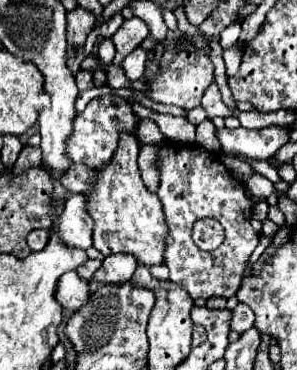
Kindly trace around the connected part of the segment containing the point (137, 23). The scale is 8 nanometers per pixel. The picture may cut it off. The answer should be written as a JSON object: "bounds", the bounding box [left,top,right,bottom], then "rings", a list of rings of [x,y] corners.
{"bounds":[112,17,148,67],"rings":[[[140,17],[126,19],[122,23],[122,27],[112,37],[112,41],[116,45],[116,55],[114,55],[114,61],[112,63],[116,67],[122,67],[124,57],[128,53],[132,53],[142,43],[142,39],[146,39],[146,35],[148,35],[148,25]]]}

